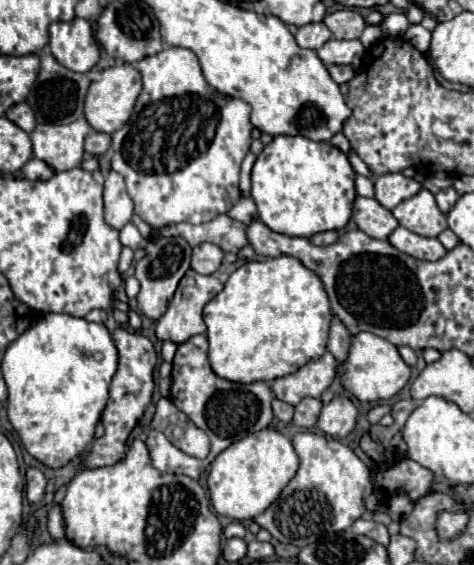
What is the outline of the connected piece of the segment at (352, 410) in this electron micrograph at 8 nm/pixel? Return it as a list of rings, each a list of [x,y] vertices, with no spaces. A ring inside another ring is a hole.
[[[336,396],[330,404],[326,404],[318,416],[318,428],[332,438],[348,436],[356,426],[358,410],[348,398]]]

